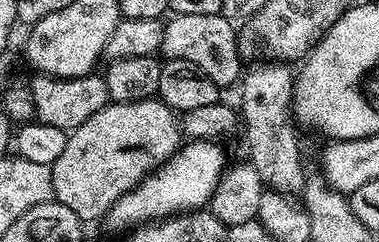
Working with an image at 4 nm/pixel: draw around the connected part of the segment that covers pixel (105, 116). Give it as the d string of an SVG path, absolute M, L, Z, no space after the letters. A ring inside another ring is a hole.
M158 97L135 100L132 103L108 102L85 125L76 127L68 134L65 150L61 157L51 164L53 173L54 202L73 209L77 217L84 221L99 219L110 212L113 206L124 195L134 191L143 180L163 167L174 158L181 147L181 119L176 112L160 101Z

